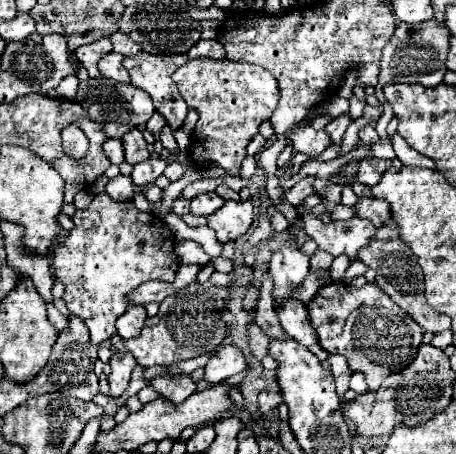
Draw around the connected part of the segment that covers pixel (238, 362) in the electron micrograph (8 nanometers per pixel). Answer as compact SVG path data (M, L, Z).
M223 346L217 350L205 366L205 380L207 382L223 382L229 376L241 374L247 368L247 360L237 346Z

